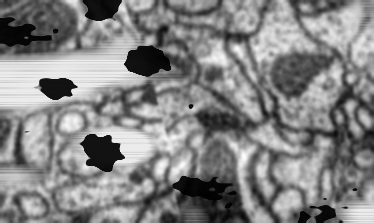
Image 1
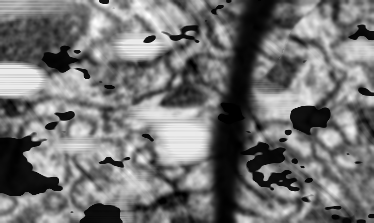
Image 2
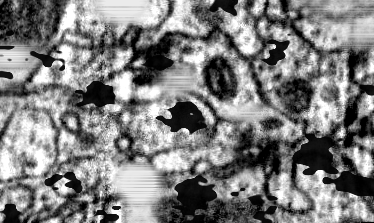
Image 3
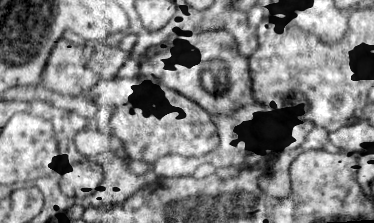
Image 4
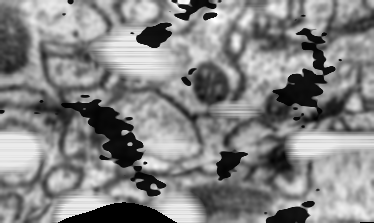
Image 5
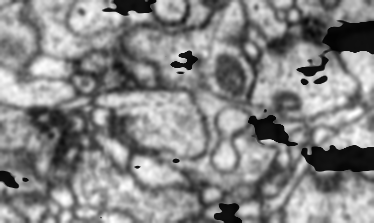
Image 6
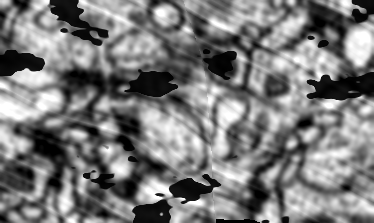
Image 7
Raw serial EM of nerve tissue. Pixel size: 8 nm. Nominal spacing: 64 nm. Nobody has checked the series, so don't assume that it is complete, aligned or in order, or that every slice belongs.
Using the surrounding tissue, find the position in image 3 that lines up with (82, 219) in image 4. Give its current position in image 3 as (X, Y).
(78, 213)

